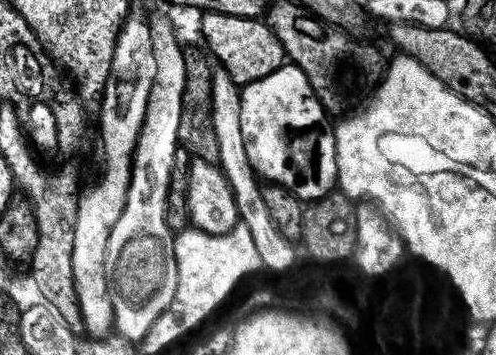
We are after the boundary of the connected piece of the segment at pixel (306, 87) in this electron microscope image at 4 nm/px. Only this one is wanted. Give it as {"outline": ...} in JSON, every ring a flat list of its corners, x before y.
{"outline":[[287,64,259,82,241,91,242,134,248,143,249,157,259,175,266,174,270,182,287,186,302,204,319,202,335,193,338,184,338,153,332,141,331,127,326,127,328,113,314,94,307,76,299,66]]}

